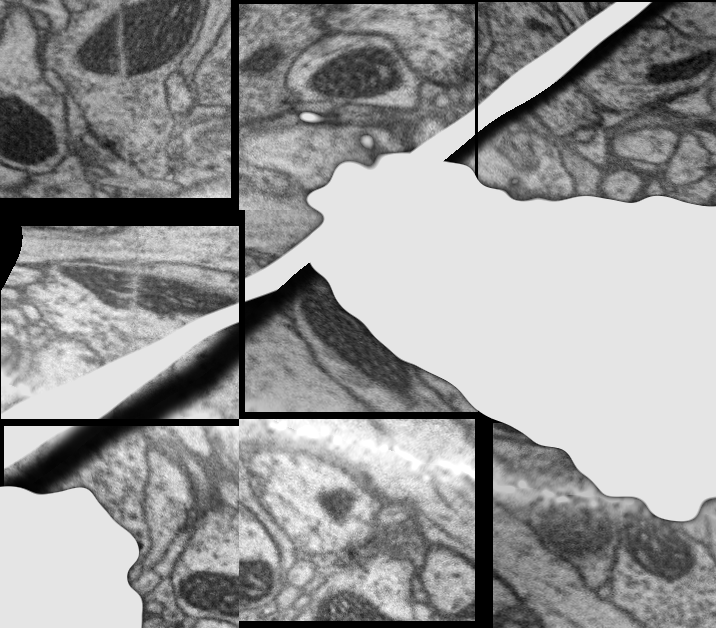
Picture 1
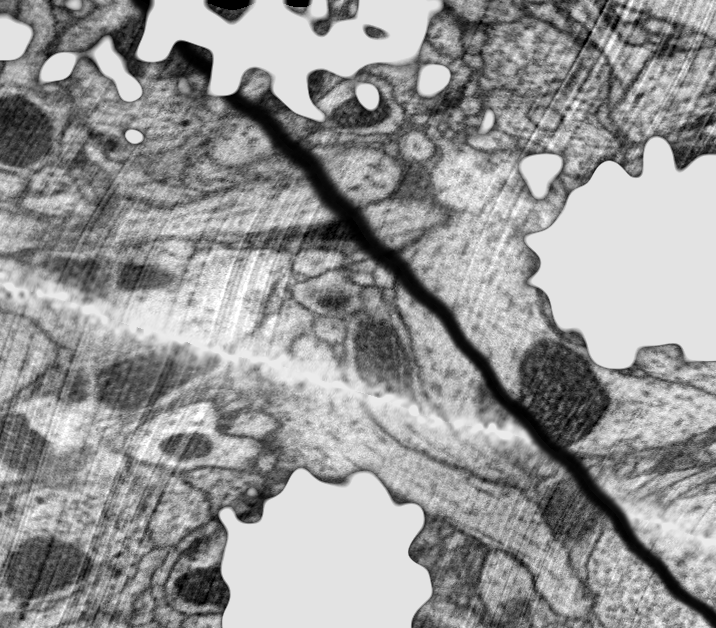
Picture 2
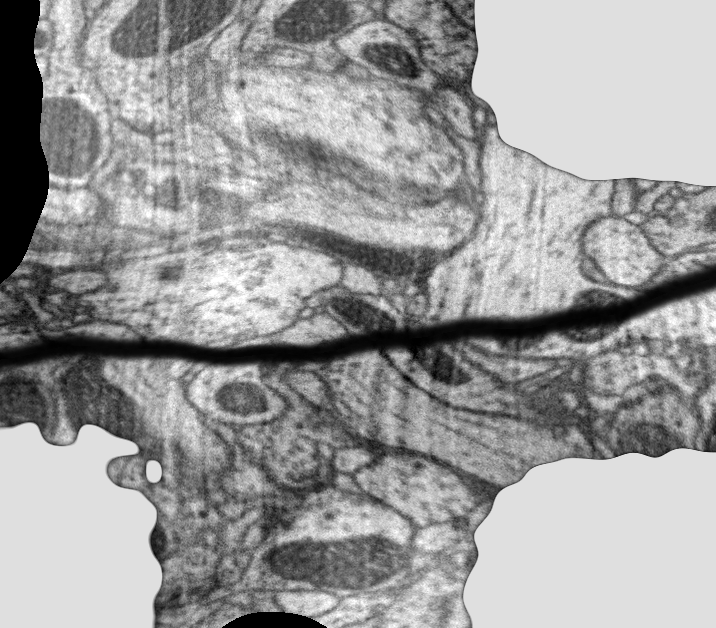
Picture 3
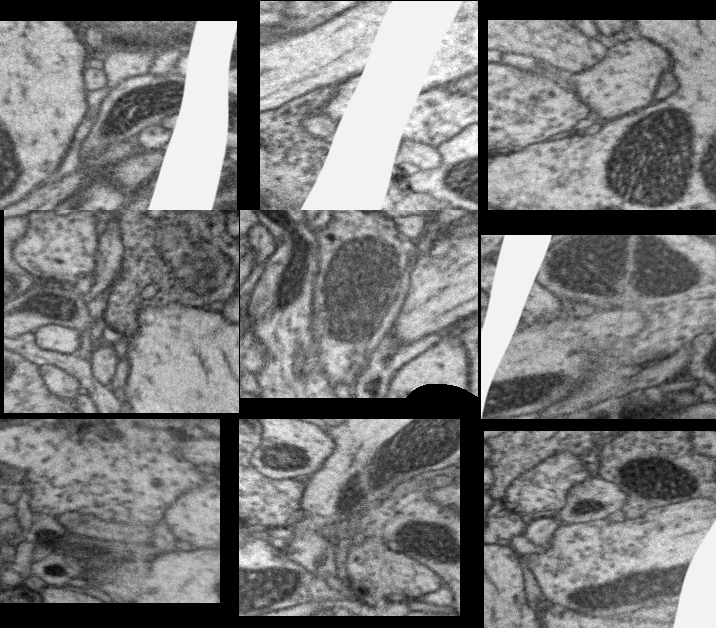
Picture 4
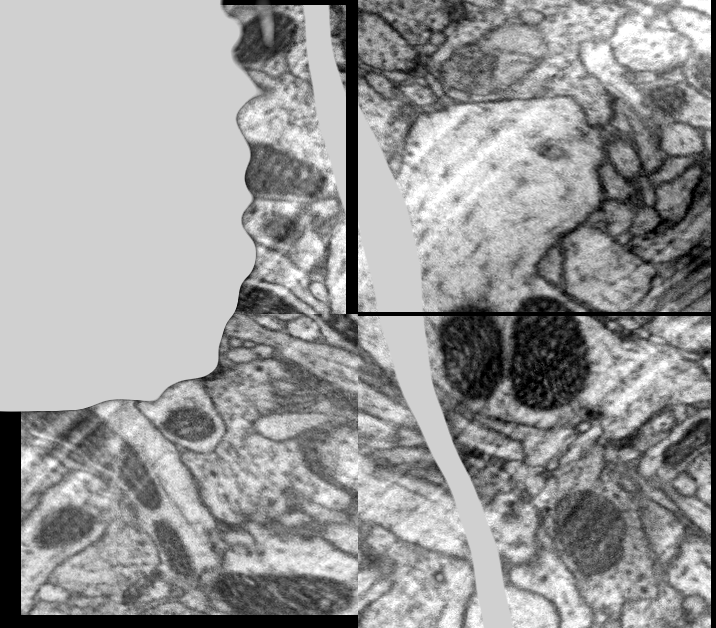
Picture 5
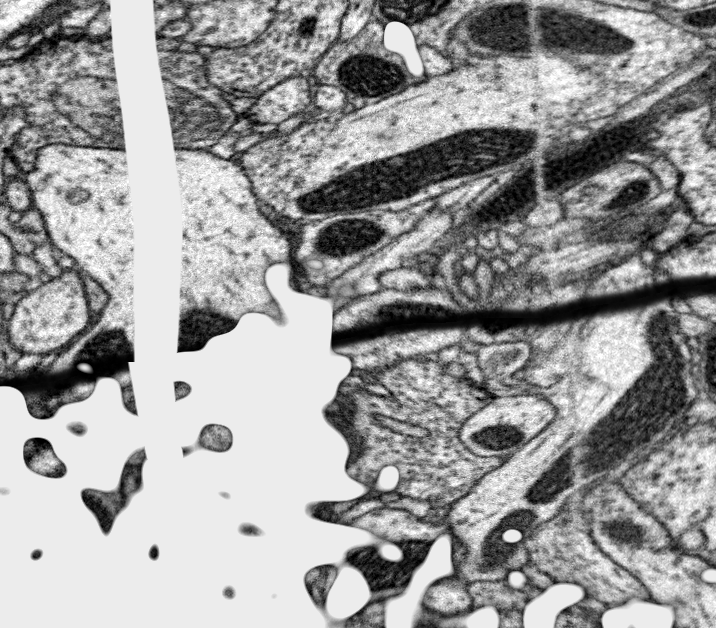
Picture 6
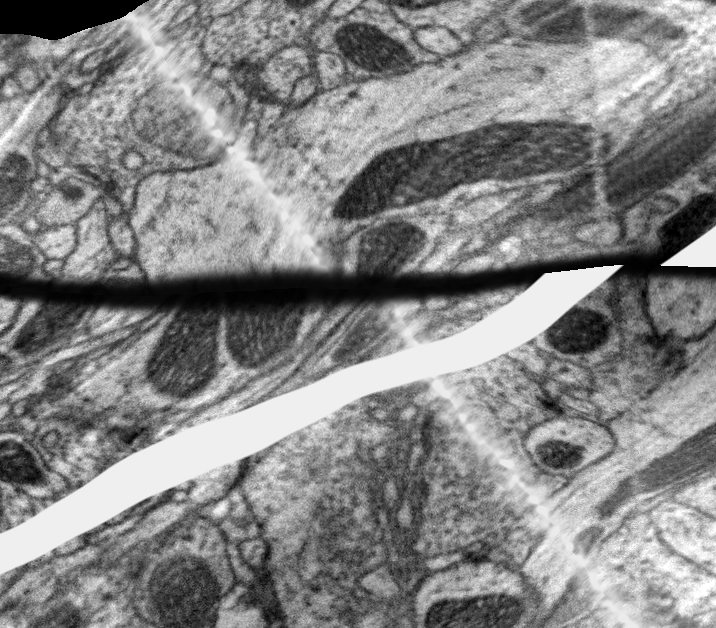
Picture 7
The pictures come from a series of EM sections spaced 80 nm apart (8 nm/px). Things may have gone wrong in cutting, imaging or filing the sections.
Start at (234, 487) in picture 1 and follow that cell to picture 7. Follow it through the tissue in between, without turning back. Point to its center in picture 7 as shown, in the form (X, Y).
(567, 445)

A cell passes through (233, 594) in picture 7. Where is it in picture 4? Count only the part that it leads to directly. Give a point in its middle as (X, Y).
(369, 391)

